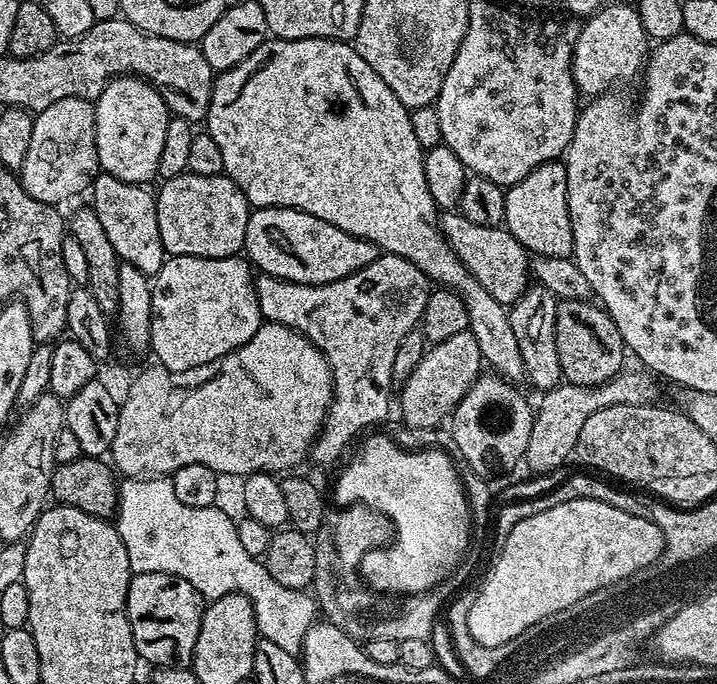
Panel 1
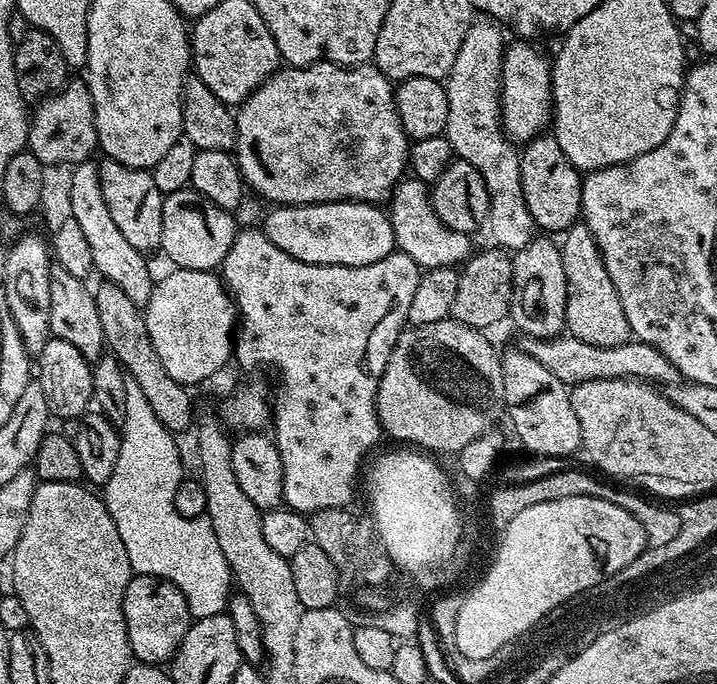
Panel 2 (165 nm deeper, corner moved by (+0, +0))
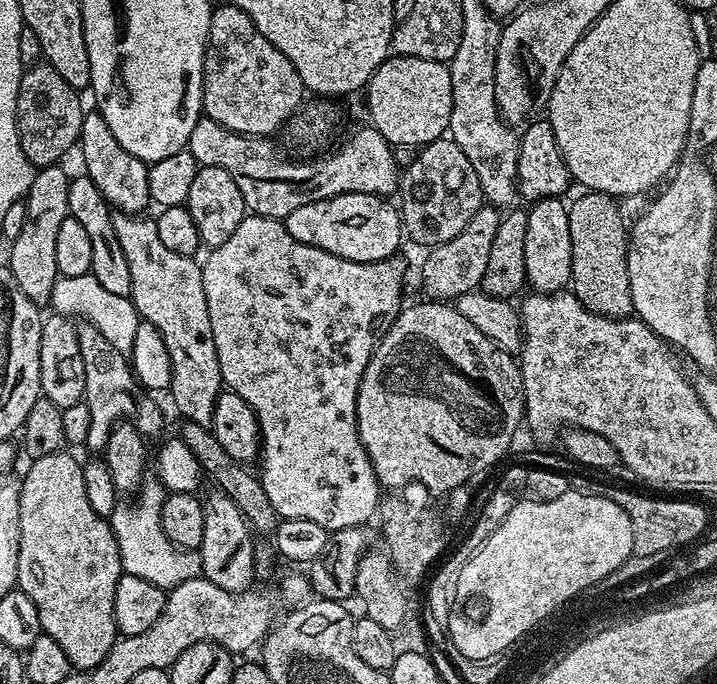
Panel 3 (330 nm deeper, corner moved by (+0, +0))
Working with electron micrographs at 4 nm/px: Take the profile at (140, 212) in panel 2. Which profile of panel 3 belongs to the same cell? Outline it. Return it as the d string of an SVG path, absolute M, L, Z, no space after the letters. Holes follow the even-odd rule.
M85 111L82 118L82 130L78 141L78 153L84 159L83 171L92 179L94 186L102 194L102 198L116 212L140 214L144 207L150 204L150 178L148 165L144 161L134 158L130 150L125 150L114 138L110 126L106 126L106 118L102 118L99 111Z

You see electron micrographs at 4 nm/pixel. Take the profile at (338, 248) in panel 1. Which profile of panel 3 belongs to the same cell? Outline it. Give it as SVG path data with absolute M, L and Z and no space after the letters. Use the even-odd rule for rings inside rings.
M338 194L329 200L298 206L298 210L293 210L283 221L292 237L298 238L298 242L306 242L306 246L318 246L318 250L326 250L350 262L373 264L379 260L388 260L401 251L400 214L395 203L388 203L392 202L374 194Z

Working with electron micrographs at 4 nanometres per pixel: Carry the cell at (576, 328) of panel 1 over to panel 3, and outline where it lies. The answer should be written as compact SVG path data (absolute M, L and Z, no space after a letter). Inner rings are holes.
M587 190L569 203L570 243L573 251L570 290L591 312L623 320L633 315L630 278L628 277L628 237L626 220L620 217L615 199Z

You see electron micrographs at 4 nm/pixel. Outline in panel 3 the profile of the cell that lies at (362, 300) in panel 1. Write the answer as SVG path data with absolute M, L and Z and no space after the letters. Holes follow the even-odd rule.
M251 214L245 215L244 220L238 222L238 230L234 230L234 234L230 234L230 238L222 242L222 246L211 249L207 255L208 257L202 260L202 286L206 290L206 310L210 310L210 330L214 330L214 350L218 350L218 366L222 370L224 384L240 395L256 412L262 445L258 457L258 475L266 490L266 498L270 498L270 506L274 506L277 517L286 520L306 518L310 522L318 522L318 526L327 528L329 533L367 525L367 520L381 507L382 489L376 481L374 466L368 461L368 455L358 434L358 386L380 337L390 330L401 310L400 299L404 296L403 255L397 254L388 260L379 260L373 264L350 262L326 250L318 250L318 246L306 246L306 242L298 242L298 238L293 238L290 230L286 230L283 220Z

